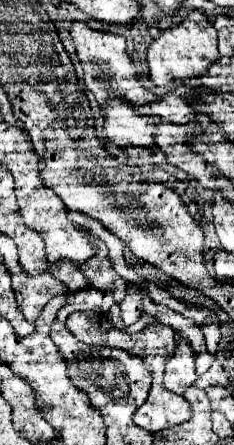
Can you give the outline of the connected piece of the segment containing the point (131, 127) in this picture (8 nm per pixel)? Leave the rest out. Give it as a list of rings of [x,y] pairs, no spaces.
[[[116,98],[106,102],[101,108],[101,113],[104,116],[104,126],[102,130],[105,132],[109,139],[116,146],[155,146],[155,140],[153,140],[153,134],[155,134],[155,127],[161,123],[159,116],[141,116],[133,106],[127,102],[123,102],[121,99]]]

